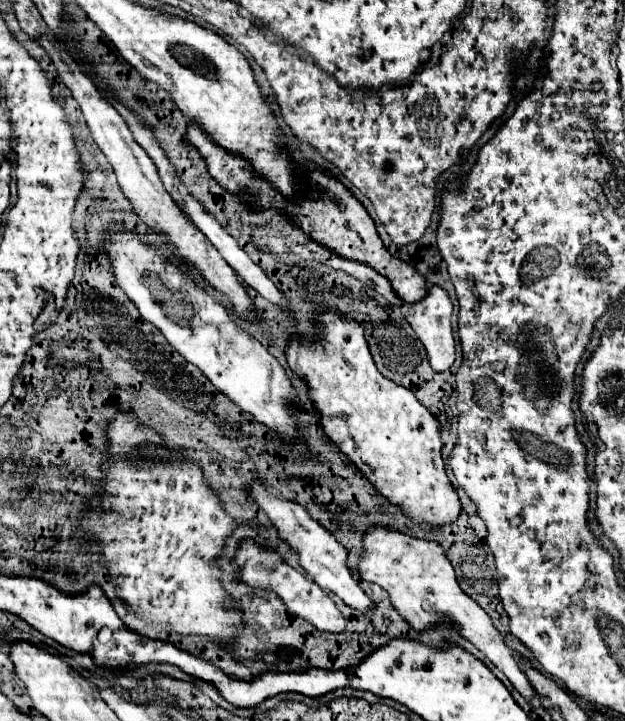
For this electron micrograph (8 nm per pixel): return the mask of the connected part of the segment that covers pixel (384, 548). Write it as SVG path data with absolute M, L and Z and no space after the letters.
M384 525L368 527L368 531L362 535L362 555L358 559L358 571L364 581L372 581L380 585L390 595L390 601L396 607L396 611L414 629L422 631L438 623L440 619L452 621L458 627L458 631L470 643L474 643L526 699L532 699L534 689L520 671L512 651L508 649L496 627L492 625L490 615L460 589L454 567L446 559L440 543L406 535L394 527L384 527Z

